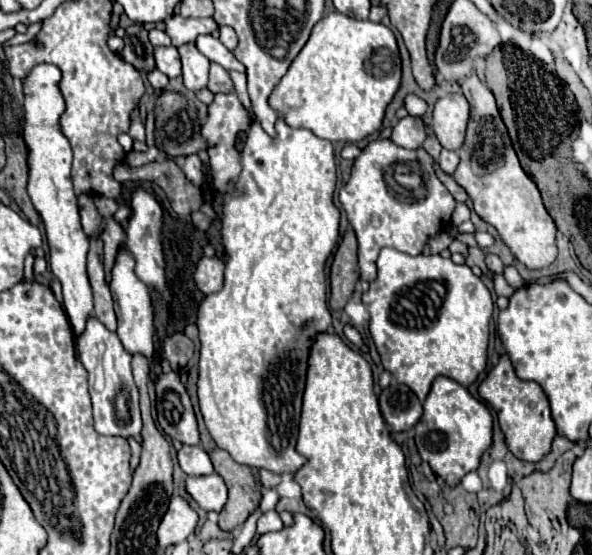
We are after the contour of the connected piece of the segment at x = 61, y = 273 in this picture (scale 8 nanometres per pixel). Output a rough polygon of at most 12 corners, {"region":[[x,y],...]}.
{"region":[[60,69],[24,79],[28,195],[72,333],[94,315]]}

